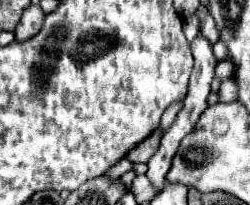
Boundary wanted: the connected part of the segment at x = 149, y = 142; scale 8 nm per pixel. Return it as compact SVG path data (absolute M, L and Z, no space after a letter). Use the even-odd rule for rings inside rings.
M158 127L158 129L156 129L144 143L136 145L136 149L132 149L132 151L128 153L128 159L130 159L132 163L148 163L148 159L156 153L162 135L164 135L164 129Z

